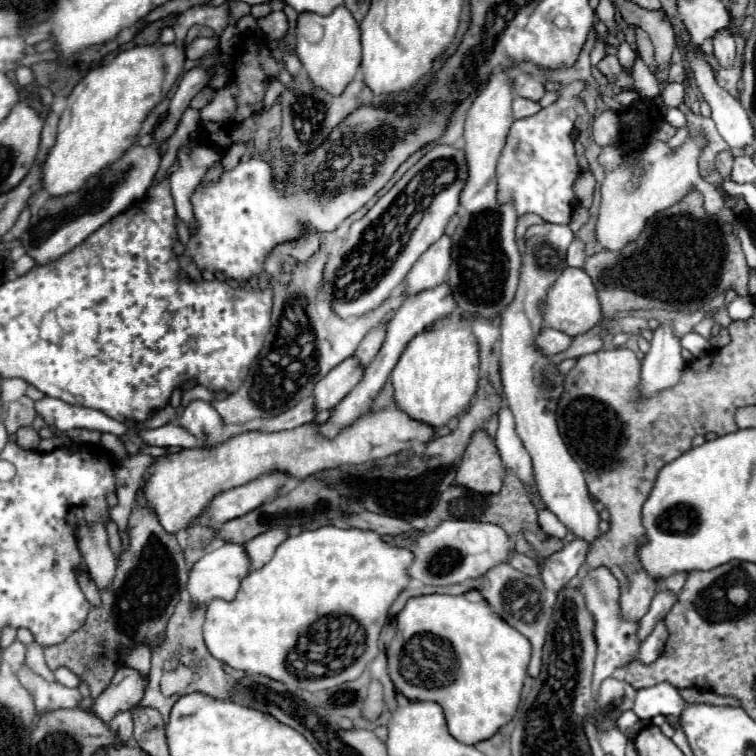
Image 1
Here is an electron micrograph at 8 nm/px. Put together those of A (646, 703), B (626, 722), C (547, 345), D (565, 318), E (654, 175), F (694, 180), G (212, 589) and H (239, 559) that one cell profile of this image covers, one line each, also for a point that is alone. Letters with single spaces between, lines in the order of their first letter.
A
B
C
D
E F
G H

